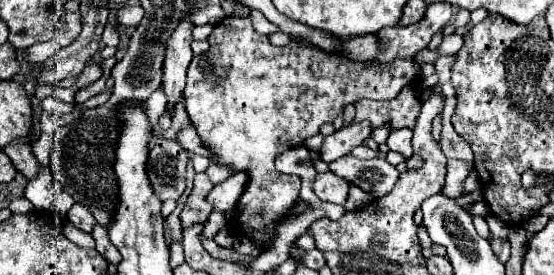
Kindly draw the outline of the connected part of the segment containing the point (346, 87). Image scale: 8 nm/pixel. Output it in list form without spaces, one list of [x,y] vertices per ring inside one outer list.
[[[228,16],[212,30],[210,50],[194,56],[188,66],[188,84],[184,88],[184,104],[190,122],[198,130],[198,136],[212,154],[212,162],[228,168],[230,172],[246,172],[248,184],[234,208],[234,220],[228,222],[238,236],[248,236],[262,250],[270,248],[276,238],[276,228],[290,216],[292,206],[298,202],[300,178],[294,174],[282,174],[274,170],[274,160],[280,150],[300,146],[306,138],[320,132],[322,124],[334,122],[340,110],[362,98],[392,100],[410,82],[420,76],[420,64],[408,58],[396,58],[386,64],[354,62],[350,58],[328,54],[316,46],[308,46],[292,40],[288,46],[272,46],[268,36],[258,34],[252,28],[250,18]]]

